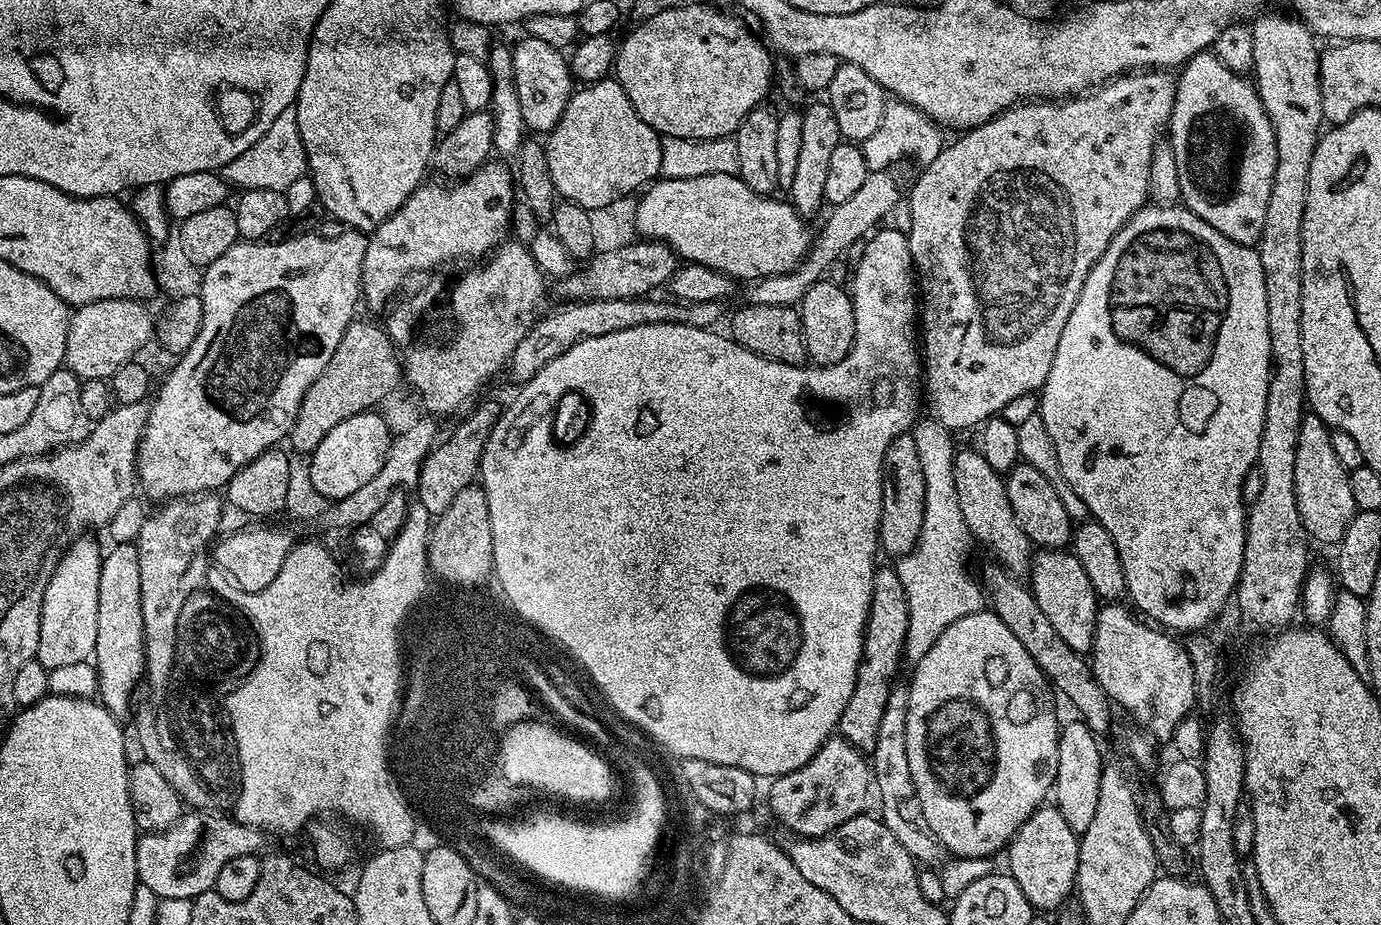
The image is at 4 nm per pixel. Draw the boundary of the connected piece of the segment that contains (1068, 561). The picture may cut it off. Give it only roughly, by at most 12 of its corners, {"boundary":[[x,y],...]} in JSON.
{"boundary":[[1037,551],[1030,589],[1070,650],[1091,653],[1098,597],[1075,553]]}

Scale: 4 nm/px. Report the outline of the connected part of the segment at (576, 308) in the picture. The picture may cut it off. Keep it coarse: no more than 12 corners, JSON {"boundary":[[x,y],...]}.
{"boundary":[[581,300],[541,315],[506,372],[527,382],[586,338],[647,324],[711,329],[718,300]]}

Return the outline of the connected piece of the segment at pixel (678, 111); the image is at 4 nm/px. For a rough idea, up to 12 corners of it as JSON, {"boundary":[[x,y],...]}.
{"boundary":[[708,4],[662,10],[614,78],[661,137],[719,140],[767,101],[773,53]]}

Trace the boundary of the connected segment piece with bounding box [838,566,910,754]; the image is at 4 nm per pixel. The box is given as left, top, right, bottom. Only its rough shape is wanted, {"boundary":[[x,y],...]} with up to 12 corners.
{"boundary":[[895,567],[872,579],[864,649],[839,735],[874,750],[910,606]]}

